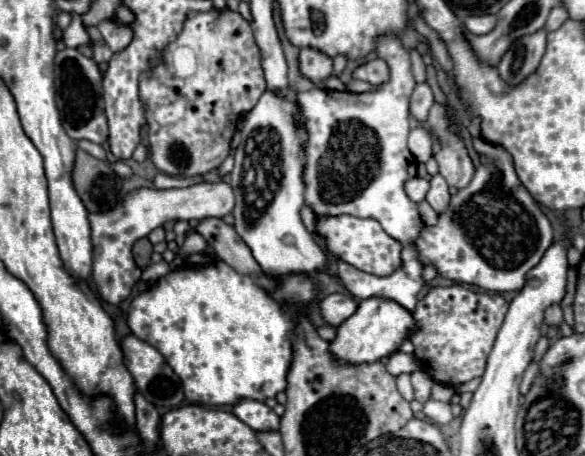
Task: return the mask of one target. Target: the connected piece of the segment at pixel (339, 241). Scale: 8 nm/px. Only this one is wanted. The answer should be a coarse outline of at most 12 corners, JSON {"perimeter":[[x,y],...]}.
{"perimeter":[[318,217],[334,257],[374,275],[400,267],[378,221]]}

